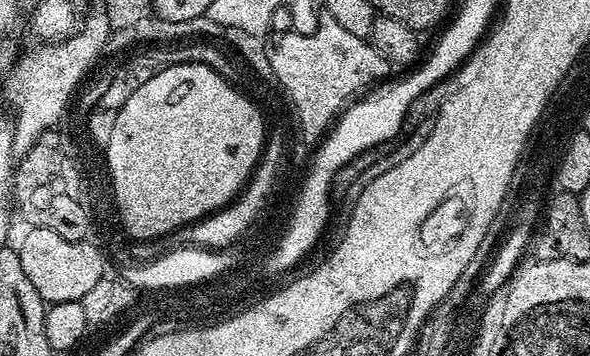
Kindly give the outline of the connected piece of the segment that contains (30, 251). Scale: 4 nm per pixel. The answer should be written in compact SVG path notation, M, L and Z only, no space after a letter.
M30 227L28 231L21 240L21 248L16 249L23 266L25 284L33 287L49 304L81 301L87 290L99 282L101 257L104 254L95 245L61 237L53 228Z

